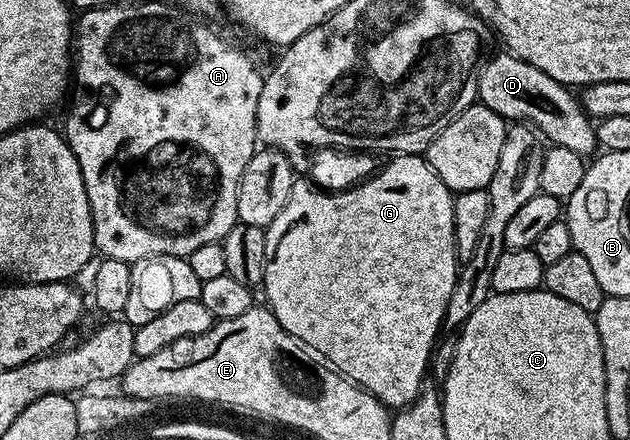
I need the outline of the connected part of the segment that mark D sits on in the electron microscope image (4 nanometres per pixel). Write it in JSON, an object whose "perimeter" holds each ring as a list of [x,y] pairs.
{"perimeter":[[[504,54],[493,55],[486,63],[484,60],[477,81],[477,99],[479,102],[506,121],[529,124],[530,127],[540,132],[552,146],[571,149],[571,153],[579,153],[583,157],[592,156],[599,147],[597,129],[594,120],[581,106],[580,98],[570,88],[564,87],[559,81],[555,81],[555,77],[547,77],[547,73],[543,73],[543,69],[535,69],[535,65],[523,61],[518,55]]]}

